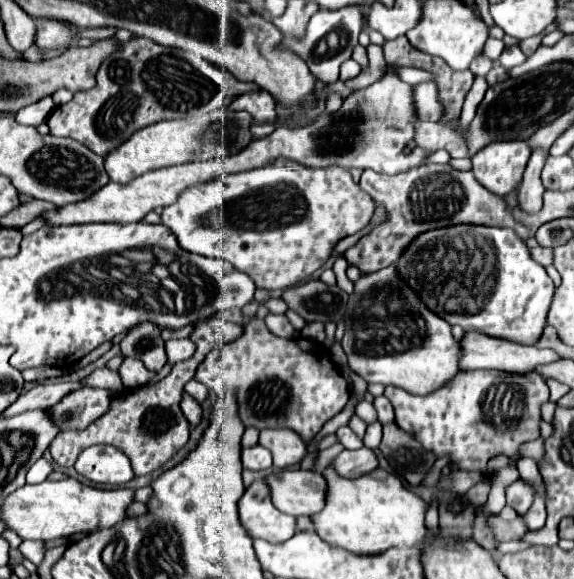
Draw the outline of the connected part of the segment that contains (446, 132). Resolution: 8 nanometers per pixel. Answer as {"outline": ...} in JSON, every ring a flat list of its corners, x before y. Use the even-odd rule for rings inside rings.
{"outline":[[415,121,415,143,427,153,435,153,439,149,445,149,451,157,469,157,467,155,467,145,463,139,463,131,457,133,457,121,449,125,439,125,439,123,421,123]]}

